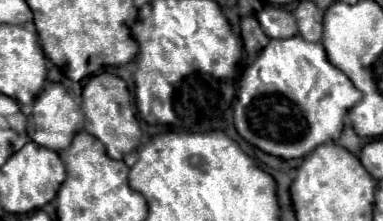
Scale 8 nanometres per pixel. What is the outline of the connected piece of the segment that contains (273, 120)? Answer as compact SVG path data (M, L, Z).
M300 36L270 40L240 78L234 126L246 142L272 156L302 158L316 146L340 138L344 116L360 98L362 92L328 62L320 42L306 42Z

